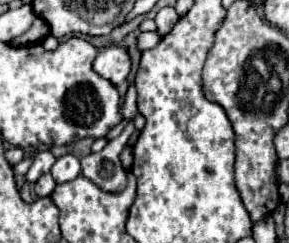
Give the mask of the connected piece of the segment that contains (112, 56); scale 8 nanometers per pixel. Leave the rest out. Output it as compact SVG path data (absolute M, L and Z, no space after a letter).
M117 44L103 48L93 62L93 70L99 76L111 80L113 84L121 84L131 72L131 58L129 58L127 48L117 46Z

